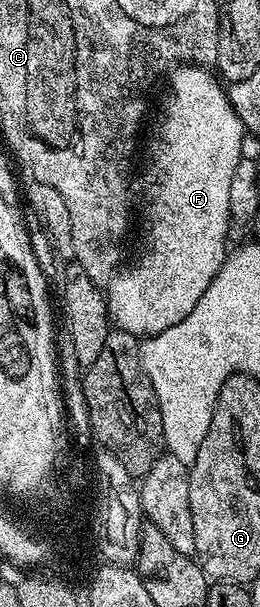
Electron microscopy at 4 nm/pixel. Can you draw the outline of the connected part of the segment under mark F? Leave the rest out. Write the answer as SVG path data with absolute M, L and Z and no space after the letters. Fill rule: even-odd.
M183 69L182 73L178 73L176 78L172 80L175 83L175 100L171 106L171 113L167 118L164 133L159 137L158 142L153 145L153 158L146 161L142 170L142 197L140 203L146 208L146 225L150 225L150 253L154 253L154 265L141 265L135 267L131 273L125 271L119 272L110 280L110 284L105 286L104 296L106 298L106 312L110 315L110 320L117 328L130 332L132 336L139 339L155 337L160 331L168 331L168 327L172 327L176 323L180 323L180 319L184 319L188 315L192 315L192 307L196 307L196 303L200 303L200 299L204 295L204 291L208 291L208 287L212 283L212 279L222 266L223 261L228 256L228 248L226 249L226 232L232 226L232 218L230 216L230 208L228 207L228 183L232 183L232 171L236 171L236 163L243 160L241 155L241 143L244 136L244 128L242 121L237 117L237 113L230 100L227 97L227 90L218 91L218 87L214 85L212 75L200 72L194 72L193 69Z

